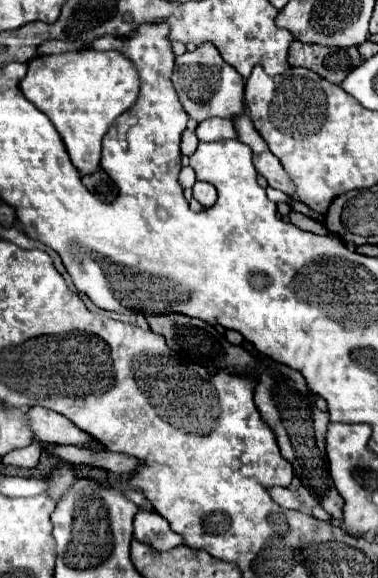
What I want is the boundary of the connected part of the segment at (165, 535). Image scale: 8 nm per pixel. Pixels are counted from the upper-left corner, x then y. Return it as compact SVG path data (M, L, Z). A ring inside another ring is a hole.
M139 509L135 515L135 539L151 545L157 551L169 551L183 543L183 537L175 533L169 523L155 511Z

